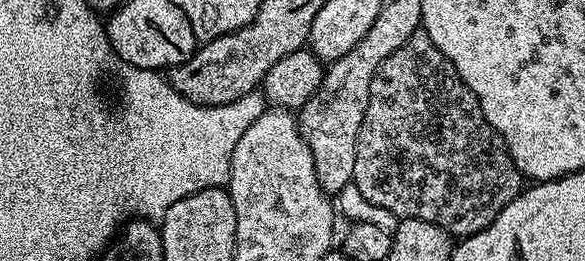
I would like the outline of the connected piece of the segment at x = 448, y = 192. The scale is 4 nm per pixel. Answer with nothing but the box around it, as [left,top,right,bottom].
[352,32,522,236]

